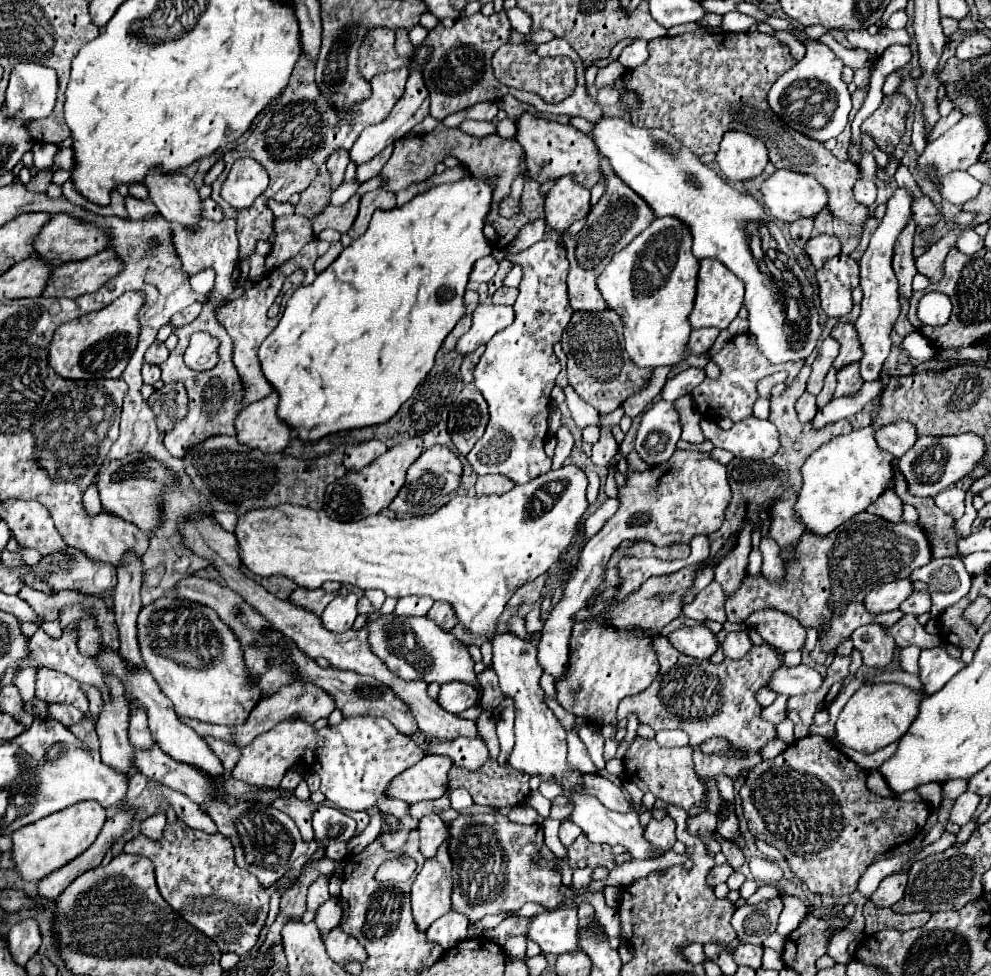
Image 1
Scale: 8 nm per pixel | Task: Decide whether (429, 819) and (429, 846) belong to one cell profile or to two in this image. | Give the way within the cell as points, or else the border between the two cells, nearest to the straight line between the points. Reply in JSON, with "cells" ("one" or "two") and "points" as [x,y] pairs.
{"cells":"one","points":[[430,833]]}

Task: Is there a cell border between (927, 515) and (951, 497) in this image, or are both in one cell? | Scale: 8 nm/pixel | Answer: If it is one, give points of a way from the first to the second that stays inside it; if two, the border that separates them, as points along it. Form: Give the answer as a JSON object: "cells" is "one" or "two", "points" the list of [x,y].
{"cells":"two","points":[[933,497],[936,506],[938,506],[938,508],[941,508],[944,512],[950,514],[950,516],[953,516],[955,520]]}

